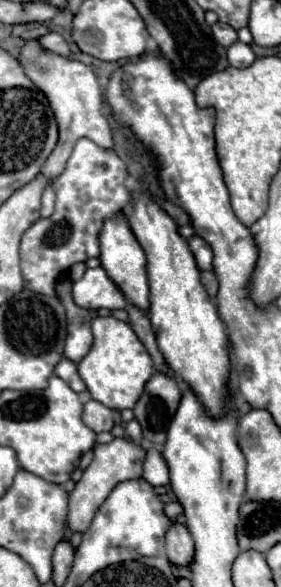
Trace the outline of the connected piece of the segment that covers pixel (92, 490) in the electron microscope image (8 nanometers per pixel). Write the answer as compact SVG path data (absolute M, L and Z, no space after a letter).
M114 438L108 444L96 444L94 448L94 458L90 462L90 466L84 470L80 482L76 484L76 488L70 494L70 502L68 502L68 516L66 516L66 524L72 532L86 532L96 510L104 504L104 500L108 498L108 494L114 490L116 484L124 482L124 480L132 480L132 478L140 478L142 476L142 460L144 460L144 448L136 446L134 442L126 442L124 438Z

